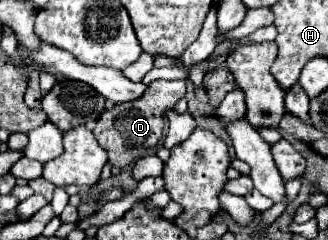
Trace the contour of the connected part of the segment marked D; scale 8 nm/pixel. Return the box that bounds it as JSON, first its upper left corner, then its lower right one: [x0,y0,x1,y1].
[94,80,186,170]

